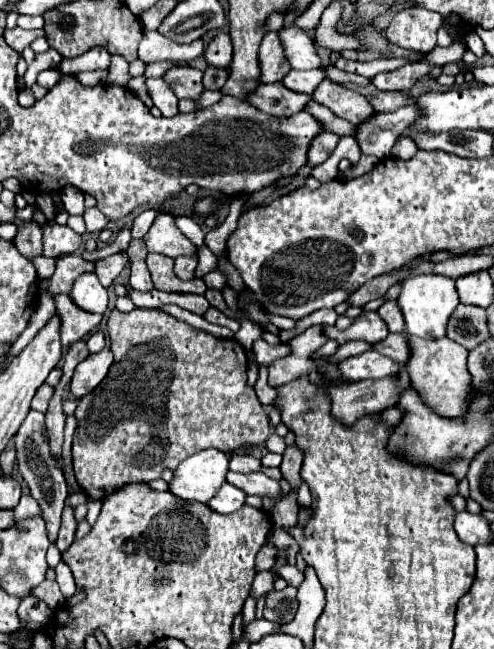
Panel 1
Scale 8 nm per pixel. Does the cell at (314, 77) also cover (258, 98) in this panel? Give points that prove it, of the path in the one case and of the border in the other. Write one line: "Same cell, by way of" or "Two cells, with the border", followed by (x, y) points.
Two cells, with the border (282, 82), (283, 85), (287, 87), (287, 89), (290, 89), (291, 91), (312, 95)

